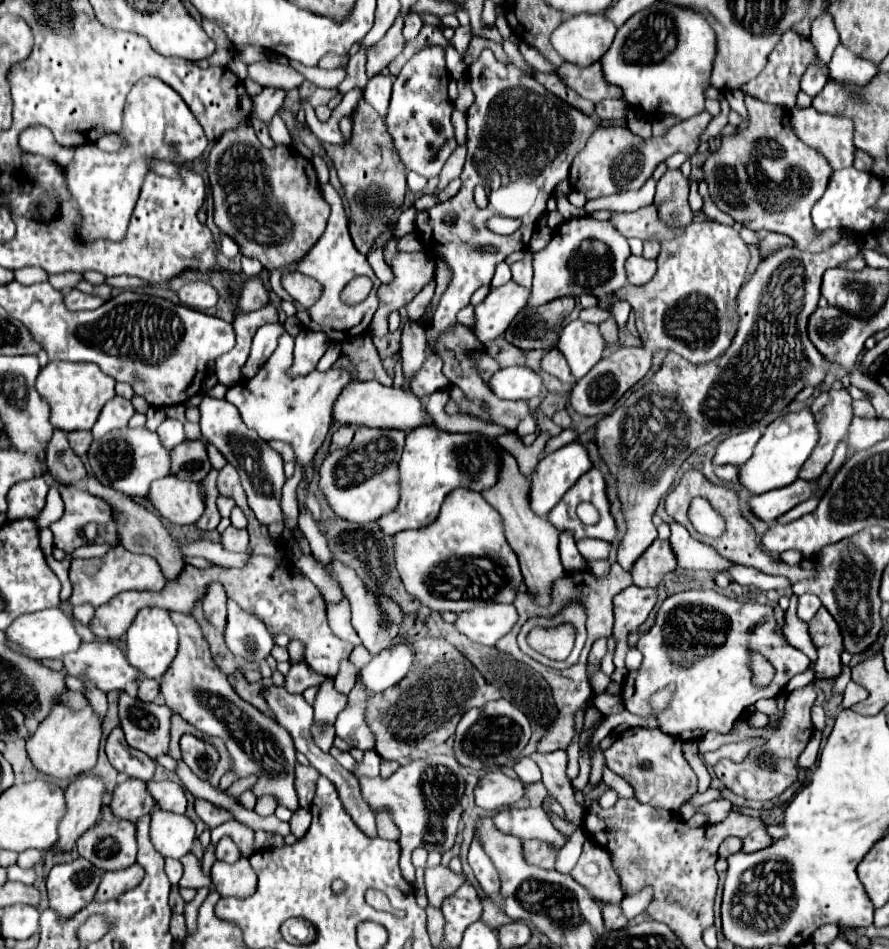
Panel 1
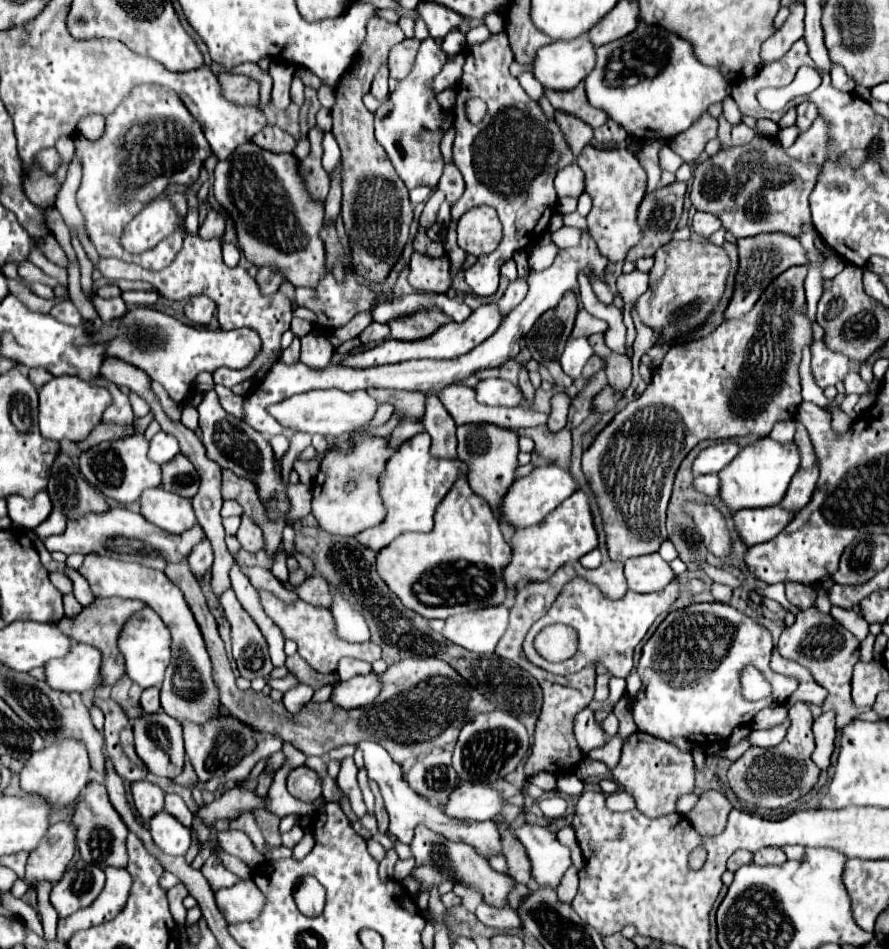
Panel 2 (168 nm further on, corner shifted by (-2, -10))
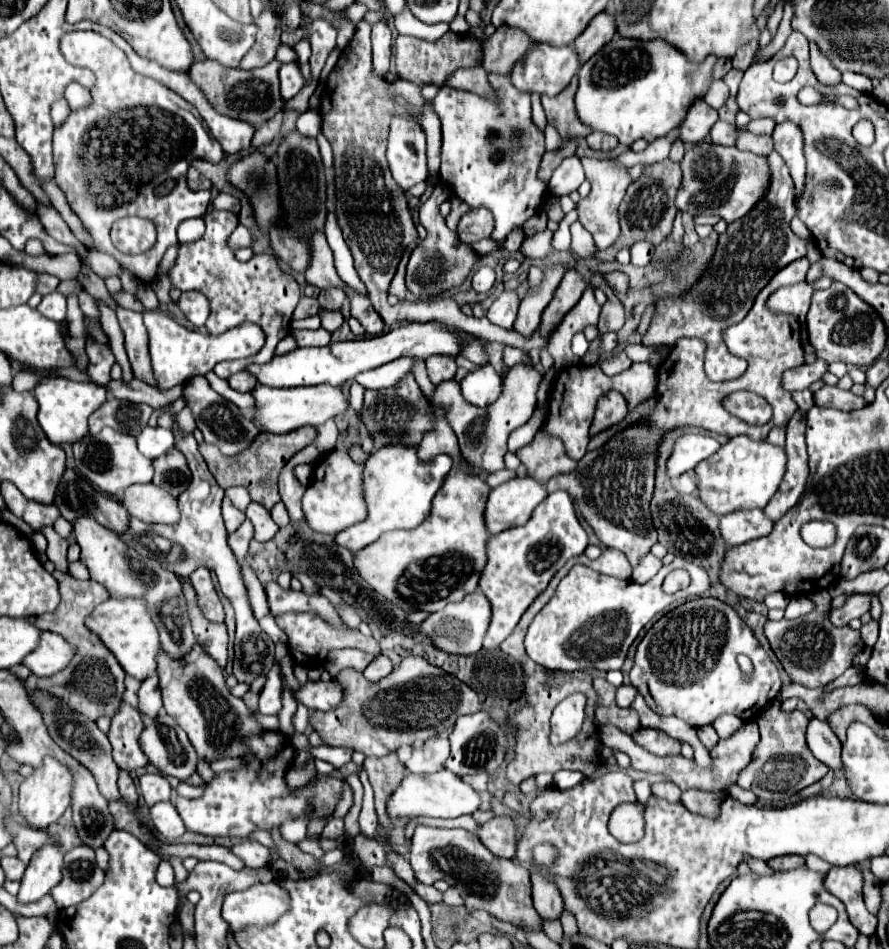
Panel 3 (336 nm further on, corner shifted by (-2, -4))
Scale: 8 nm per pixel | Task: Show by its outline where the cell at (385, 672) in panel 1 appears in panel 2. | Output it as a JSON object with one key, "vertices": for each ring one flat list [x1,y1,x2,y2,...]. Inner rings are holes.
{"vertices":[[368,673,368,675,358,675,348,681,340,681,340,685,332,691,330,701,342,709,356,709,372,703,378,693,382,691,382,675,378,673]]}

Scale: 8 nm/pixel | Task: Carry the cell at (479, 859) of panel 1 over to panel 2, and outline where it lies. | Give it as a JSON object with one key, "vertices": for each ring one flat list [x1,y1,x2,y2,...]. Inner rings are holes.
{"vertices":[[480,903,476,909,476,917,494,929,512,929,512,927,520,927,520,919,516,915,516,911,510,905,504,907,492,907,488,903]]}

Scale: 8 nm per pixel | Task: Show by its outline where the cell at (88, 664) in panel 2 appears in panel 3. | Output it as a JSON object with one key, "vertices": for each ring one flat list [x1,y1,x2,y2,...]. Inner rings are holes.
{"vertices":[[42,631,38,647,22,659,22,665,26,665,36,677,50,677,62,671,72,661,72,657,74,647,70,647,68,641,56,633]]}

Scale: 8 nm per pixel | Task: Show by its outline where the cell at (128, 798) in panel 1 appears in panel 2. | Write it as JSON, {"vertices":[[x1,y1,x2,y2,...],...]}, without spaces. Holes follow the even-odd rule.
{"vertices":[[148,781,132,783,132,801,142,821,150,821,158,811,164,809,164,791]]}

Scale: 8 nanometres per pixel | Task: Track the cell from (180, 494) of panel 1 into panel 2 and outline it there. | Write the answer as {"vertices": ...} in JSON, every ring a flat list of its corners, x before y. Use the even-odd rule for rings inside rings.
{"vertices":[[162,487,142,493,140,513,156,527,168,533,184,533,196,525,196,515,190,499,168,493]]}

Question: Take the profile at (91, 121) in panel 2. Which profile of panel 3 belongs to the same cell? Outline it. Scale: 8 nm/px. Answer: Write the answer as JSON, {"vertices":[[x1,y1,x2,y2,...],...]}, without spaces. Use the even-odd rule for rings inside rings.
{"vertices":[[70,83,66,87,66,91,64,91,64,97,68,99,72,109,78,109,78,107,82,107,90,99,90,91,86,87,82,87,80,83]]}

